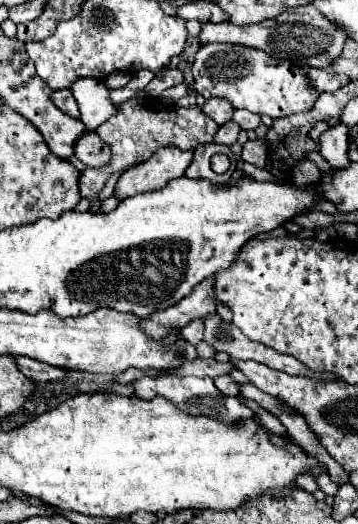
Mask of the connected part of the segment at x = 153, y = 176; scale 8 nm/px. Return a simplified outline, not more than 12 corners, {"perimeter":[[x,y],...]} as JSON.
{"perimeter":[[163,146],[119,178],[115,198],[163,188],[185,174],[191,150]]}

